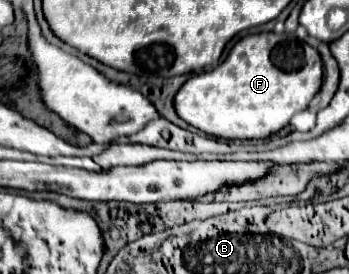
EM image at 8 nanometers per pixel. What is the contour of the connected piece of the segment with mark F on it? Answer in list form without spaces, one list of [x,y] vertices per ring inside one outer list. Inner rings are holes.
[[[260,32],[248,34],[234,44],[228,58],[210,72],[192,76],[176,94],[174,104],[176,112],[194,128],[218,136],[218,138],[242,138],[242,140],[258,140],[268,138],[290,124],[290,118],[302,110],[306,110],[312,98],[322,88],[322,58],[316,48],[306,42],[300,42],[292,34],[274,34]]]

